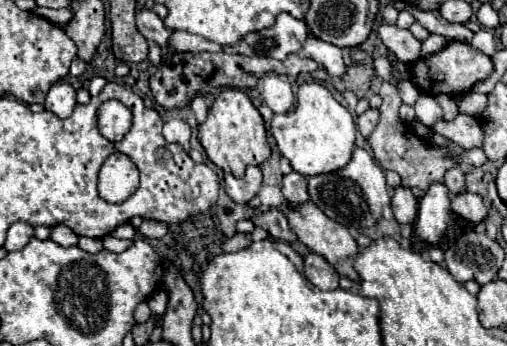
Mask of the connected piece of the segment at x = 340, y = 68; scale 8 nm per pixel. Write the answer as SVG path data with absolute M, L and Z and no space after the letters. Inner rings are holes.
M308 36L298 52L302 58L312 58L320 62L326 72L334 78L340 78L344 72L344 62L342 62L342 50L334 44L328 44L324 40L318 40L314 36Z

